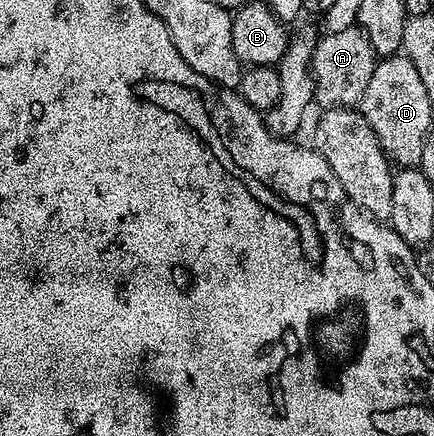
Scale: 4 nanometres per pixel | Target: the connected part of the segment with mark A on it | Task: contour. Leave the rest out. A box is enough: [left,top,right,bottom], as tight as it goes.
[310,25,379,108]

